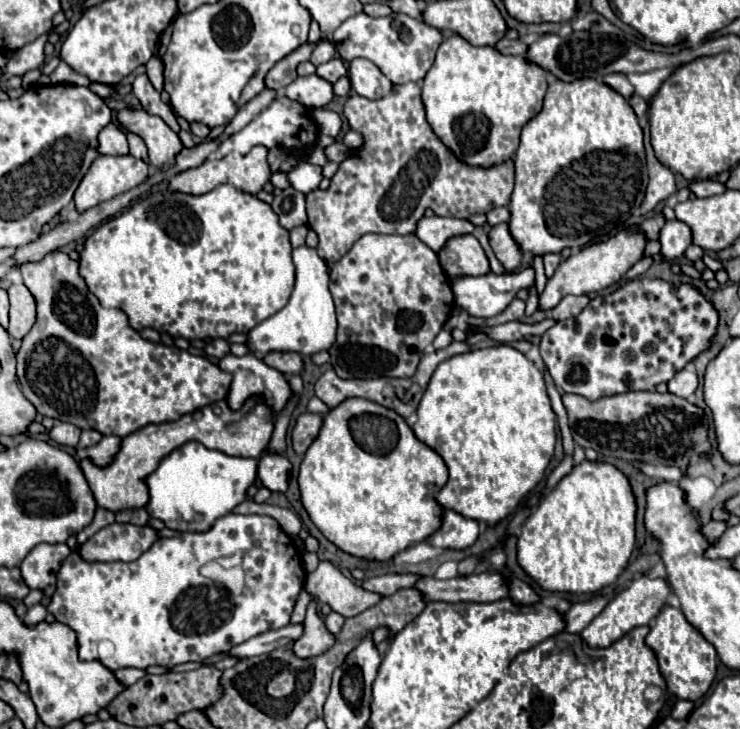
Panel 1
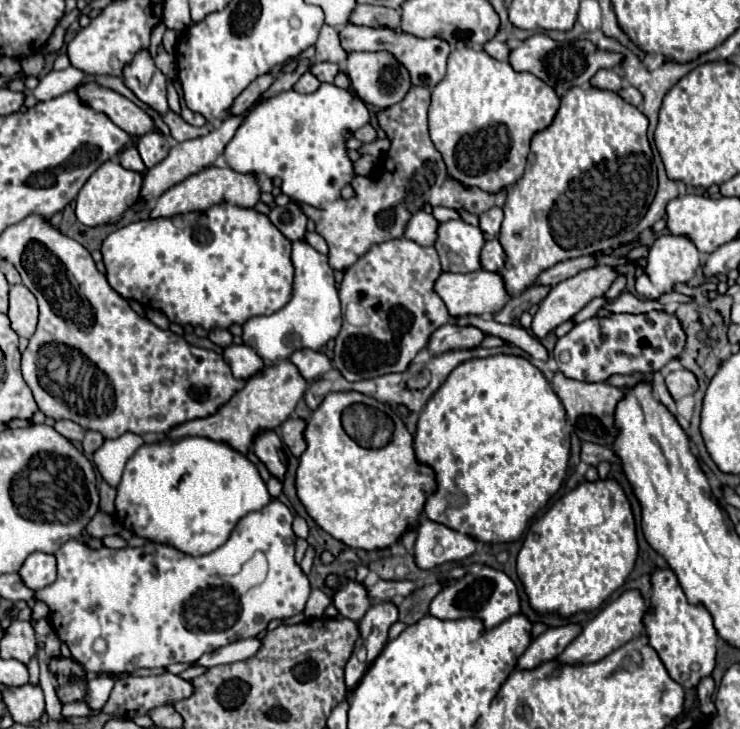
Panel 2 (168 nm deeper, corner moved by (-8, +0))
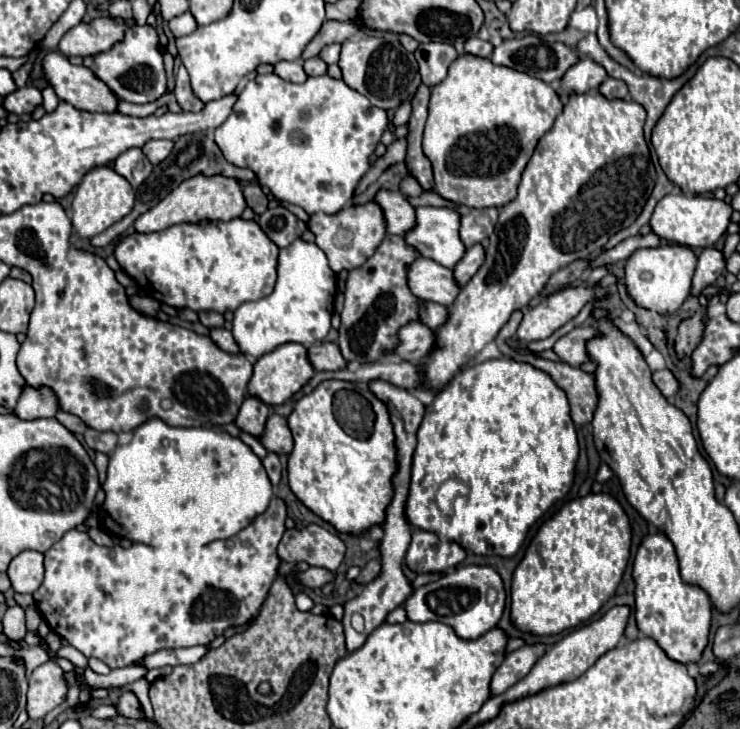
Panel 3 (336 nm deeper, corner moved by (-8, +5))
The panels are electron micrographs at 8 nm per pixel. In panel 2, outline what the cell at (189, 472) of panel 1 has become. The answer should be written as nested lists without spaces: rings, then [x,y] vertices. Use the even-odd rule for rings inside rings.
[[[193,436],[179,442],[163,438],[159,442],[143,444],[125,466],[123,478],[117,486],[115,508],[117,520],[137,536],[175,546],[191,556],[203,556],[225,544],[239,518],[267,506],[269,502],[271,496],[267,492],[267,486],[261,480],[257,468],[247,460],[247,456],[233,450],[229,444]]]

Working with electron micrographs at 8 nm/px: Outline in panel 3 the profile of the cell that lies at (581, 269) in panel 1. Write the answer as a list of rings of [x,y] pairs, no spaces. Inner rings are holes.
[[[587,285],[565,287],[549,297],[545,297],[539,305],[527,309],[517,329],[517,341],[529,343],[551,337],[559,327],[567,321],[575,319],[577,313],[589,303],[593,297],[593,289]]]

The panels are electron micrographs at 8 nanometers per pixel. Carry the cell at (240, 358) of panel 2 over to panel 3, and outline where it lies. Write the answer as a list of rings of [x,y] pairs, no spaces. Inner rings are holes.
[[[215,327],[215,329],[209,329],[209,337],[227,353],[237,353],[239,347],[231,335],[231,331],[227,331],[225,327]]]

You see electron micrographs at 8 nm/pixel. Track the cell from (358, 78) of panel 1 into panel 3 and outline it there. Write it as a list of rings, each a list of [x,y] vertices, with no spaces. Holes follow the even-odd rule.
[[[361,37],[347,39],[341,43],[339,67],[343,71],[343,81],[365,95],[375,107],[385,111],[397,109],[403,101],[411,99],[421,85],[421,75],[413,53],[409,53],[397,37]]]

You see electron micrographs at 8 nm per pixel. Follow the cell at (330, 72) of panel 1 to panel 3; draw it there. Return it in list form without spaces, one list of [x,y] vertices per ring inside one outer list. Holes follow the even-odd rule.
[[[313,57],[313,59],[303,61],[303,69],[307,71],[307,75],[325,75],[327,63],[323,63],[323,59],[319,59],[319,57]]]

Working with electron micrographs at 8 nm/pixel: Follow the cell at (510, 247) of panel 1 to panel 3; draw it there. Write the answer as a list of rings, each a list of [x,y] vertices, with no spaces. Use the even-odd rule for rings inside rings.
[[[473,245],[471,249],[467,249],[463,259],[453,267],[455,283],[459,287],[463,287],[477,273],[477,269],[483,265],[483,259],[485,259],[485,251],[481,245]]]

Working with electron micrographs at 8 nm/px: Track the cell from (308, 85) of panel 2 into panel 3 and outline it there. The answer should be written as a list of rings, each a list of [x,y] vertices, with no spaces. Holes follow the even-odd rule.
[[[279,61],[273,65],[273,73],[291,83],[303,83],[307,79],[299,61]]]

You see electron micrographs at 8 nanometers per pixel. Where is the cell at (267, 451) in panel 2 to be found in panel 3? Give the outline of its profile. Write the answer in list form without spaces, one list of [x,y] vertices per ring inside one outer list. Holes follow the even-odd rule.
[[[247,395],[243,405],[241,405],[241,409],[239,409],[235,425],[241,431],[251,433],[253,437],[259,437],[263,433],[263,429],[265,429],[267,415],[269,415],[269,405],[263,403],[259,397]]]

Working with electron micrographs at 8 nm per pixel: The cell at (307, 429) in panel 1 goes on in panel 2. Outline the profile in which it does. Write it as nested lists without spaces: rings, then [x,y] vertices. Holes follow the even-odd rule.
[[[291,416],[283,426],[281,426],[281,432],[283,432],[283,442],[285,446],[291,450],[293,456],[301,456],[307,448],[307,440],[303,440],[303,432],[307,428],[307,422],[299,416]]]

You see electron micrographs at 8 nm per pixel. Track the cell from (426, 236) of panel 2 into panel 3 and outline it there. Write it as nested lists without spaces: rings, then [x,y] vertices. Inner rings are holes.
[[[379,189],[373,201],[379,203],[383,211],[387,233],[405,235],[415,225],[415,209],[409,205],[405,195],[397,191],[389,191],[389,189]]]

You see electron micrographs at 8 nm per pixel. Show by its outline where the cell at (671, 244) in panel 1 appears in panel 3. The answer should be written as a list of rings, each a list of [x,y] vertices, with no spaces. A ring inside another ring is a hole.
[[[663,245],[657,249],[639,249],[625,263],[623,281],[627,287],[627,295],[635,301],[637,307],[655,311],[659,315],[671,315],[683,305],[689,295],[695,265],[697,257],[689,247]]]

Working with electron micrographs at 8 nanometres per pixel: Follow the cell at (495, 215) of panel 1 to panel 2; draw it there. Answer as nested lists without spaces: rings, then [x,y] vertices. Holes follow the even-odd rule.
[[[491,208],[487,210],[485,214],[479,216],[479,222],[481,222],[481,232],[489,234],[489,236],[495,236],[499,234],[501,230],[501,222],[503,222],[503,210],[501,208]]]

